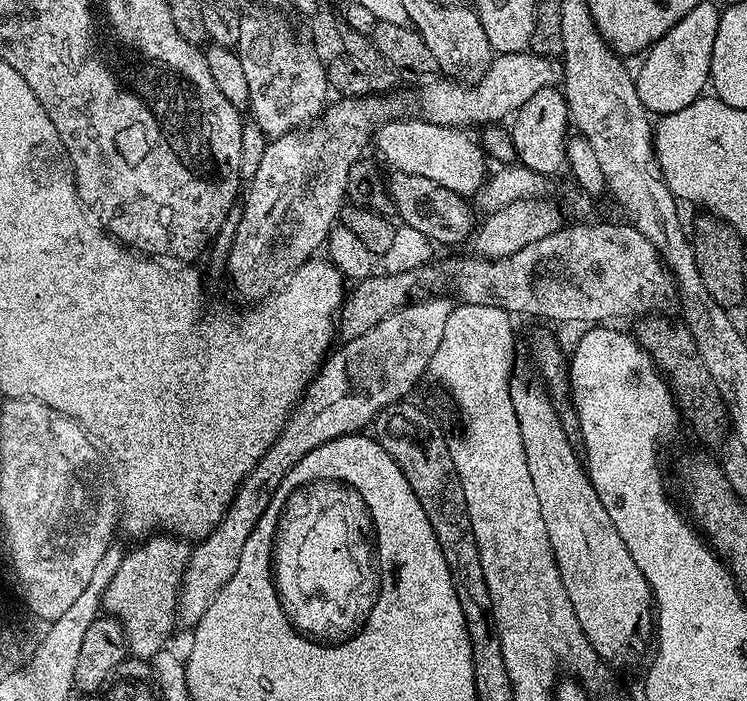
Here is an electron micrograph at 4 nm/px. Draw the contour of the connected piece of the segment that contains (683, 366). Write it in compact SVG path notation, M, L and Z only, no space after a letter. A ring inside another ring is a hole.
M653 314L637 319L634 335L642 350L650 354L656 367L664 373L680 415L692 427L693 434L706 447L720 450L730 435L728 411L718 394L718 386L714 386L714 378L710 378L710 370L706 370L706 362L702 362L702 354L698 354L698 346L690 330L683 323L675 324L668 318L664 314Z

